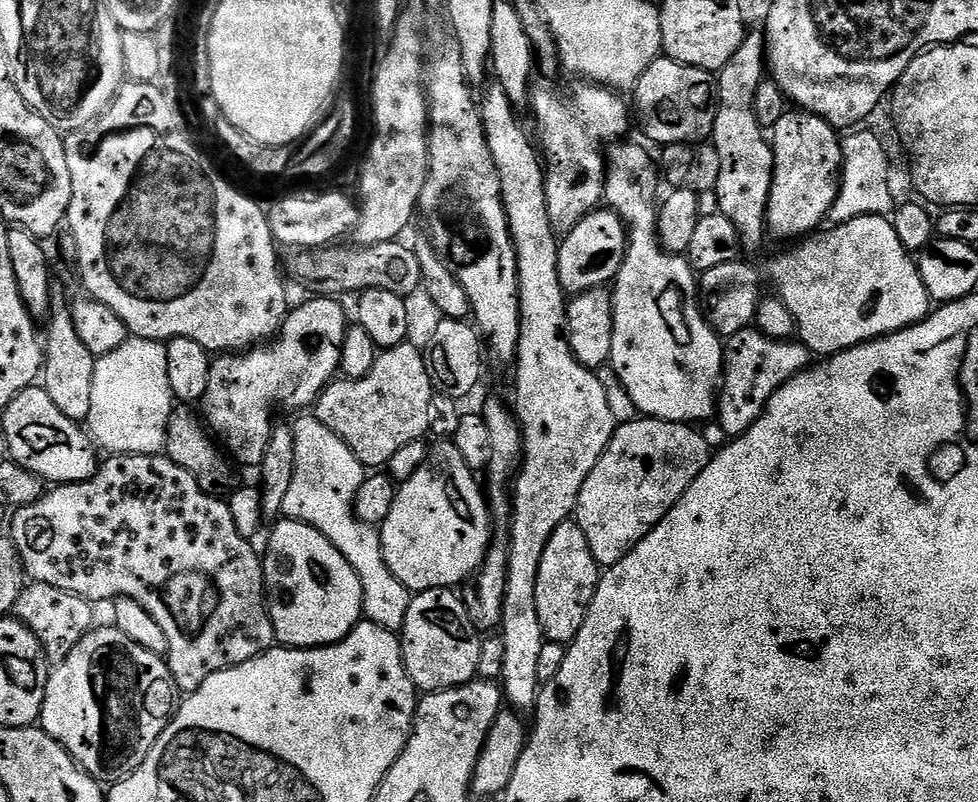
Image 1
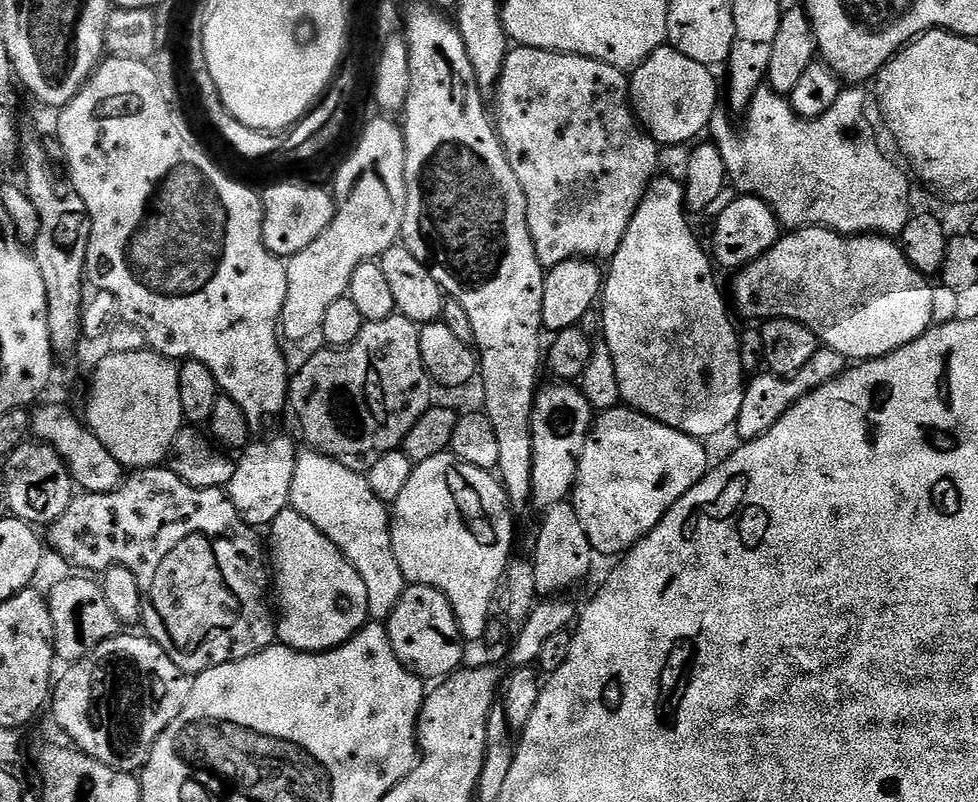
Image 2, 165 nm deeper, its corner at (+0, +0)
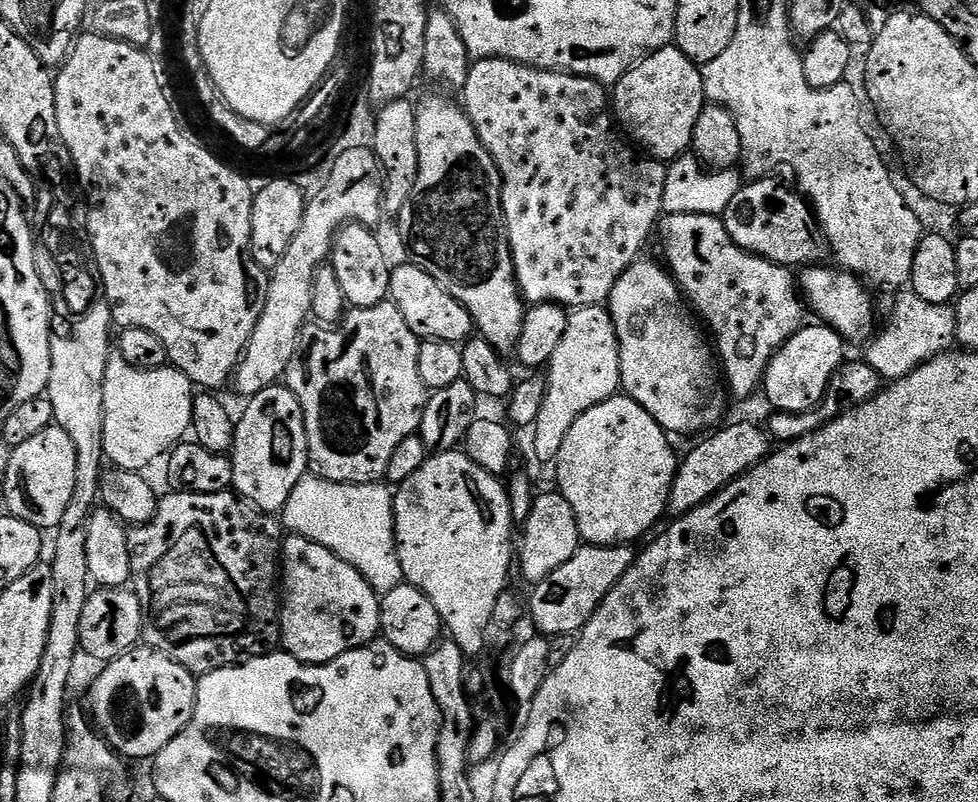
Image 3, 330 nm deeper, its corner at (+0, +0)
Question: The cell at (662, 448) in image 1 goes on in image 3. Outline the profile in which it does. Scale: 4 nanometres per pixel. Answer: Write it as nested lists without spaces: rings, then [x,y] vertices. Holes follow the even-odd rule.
[[[623,394],[611,396],[606,402],[586,410],[582,414],[582,418],[578,418],[578,422],[574,422],[574,426],[570,426],[570,434],[566,434],[566,442],[562,442],[562,450],[556,455],[554,461],[554,469],[556,468],[555,487],[564,495],[566,502],[570,502],[570,510],[574,510],[574,518],[578,522],[580,538],[585,545],[598,548],[635,545],[637,543],[635,540],[642,539],[663,518],[664,512],[666,516],[670,508],[672,483],[678,467],[678,452],[676,456],[676,452],[672,449],[672,444],[668,440],[671,440],[669,433],[665,432],[658,422],[654,422],[654,418],[650,414],[646,414],[646,410],[642,410],[642,406],[638,406],[638,402],[634,402]]]

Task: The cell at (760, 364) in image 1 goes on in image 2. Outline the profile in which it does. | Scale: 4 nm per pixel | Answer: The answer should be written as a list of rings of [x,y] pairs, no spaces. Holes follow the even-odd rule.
[[[820,346],[817,347],[814,358],[810,358],[810,362],[806,362],[806,366],[802,366],[796,376],[776,376],[767,370],[761,371],[761,376],[756,376],[753,380],[751,377],[744,385],[742,410],[738,410],[734,432],[744,442],[762,438],[766,430],[770,430],[770,426],[774,426],[774,422],[778,422],[778,418],[782,418],[782,414],[790,410],[790,406],[794,406],[802,398],[806,398],[806,394],[818,390],[820,386],[826,386],[826,382],[838,378],[845,370],[846,361],[842,354],[838,354],[838,350]]]

